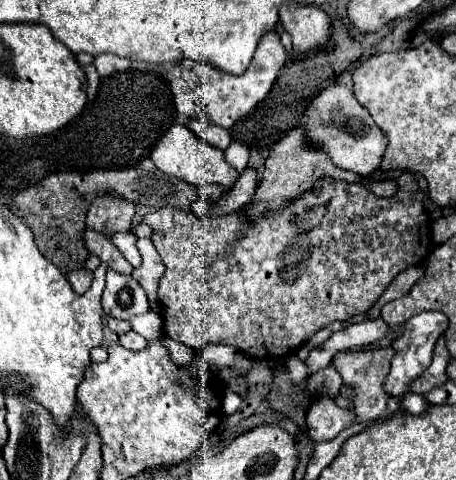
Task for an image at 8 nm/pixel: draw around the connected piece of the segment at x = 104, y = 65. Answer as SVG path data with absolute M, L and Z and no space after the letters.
M103 53L103 55L97 55L97 57L95 57L93 65L97 67L97 73L99 73L101 77L107 77L107 75L111 75L111 73L129 69L131 61L125 59L125 57L117 57L117 55L113 55L113 53Z

